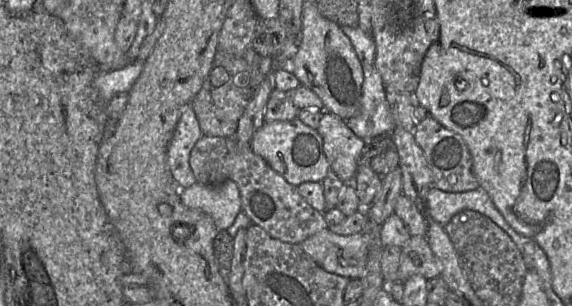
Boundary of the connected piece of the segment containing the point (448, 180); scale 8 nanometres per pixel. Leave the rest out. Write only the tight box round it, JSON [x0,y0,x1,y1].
[412,115,479,192]

